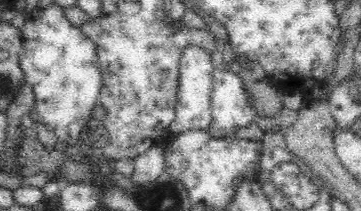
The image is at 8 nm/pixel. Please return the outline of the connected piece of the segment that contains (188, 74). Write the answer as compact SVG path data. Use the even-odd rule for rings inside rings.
M187 45L183 49L179 66L179 91L175 104L175 119L169 124L169 137L178 136L187 130L206 130L211 123L212 113L210 106L210 93L212 91L212 77L215 65L211 56L198 45Z

